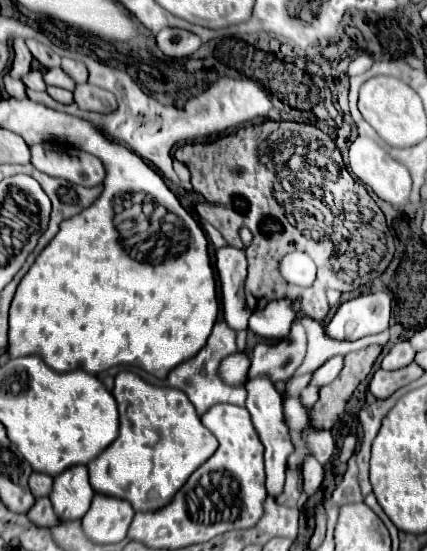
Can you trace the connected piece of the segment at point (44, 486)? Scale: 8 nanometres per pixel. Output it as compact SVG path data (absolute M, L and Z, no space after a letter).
M33 472L33 474L29 476L29 488L31 488L31 492L33 492L35 498L39 498L39 496L49 496L51 486L53 486L53 478L49 478L49 476L41 474L41 472Z

